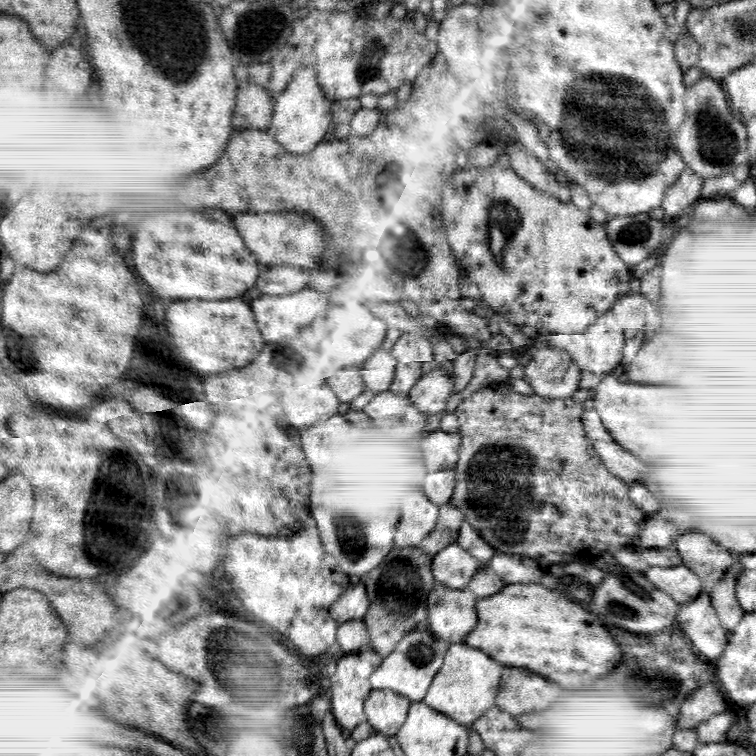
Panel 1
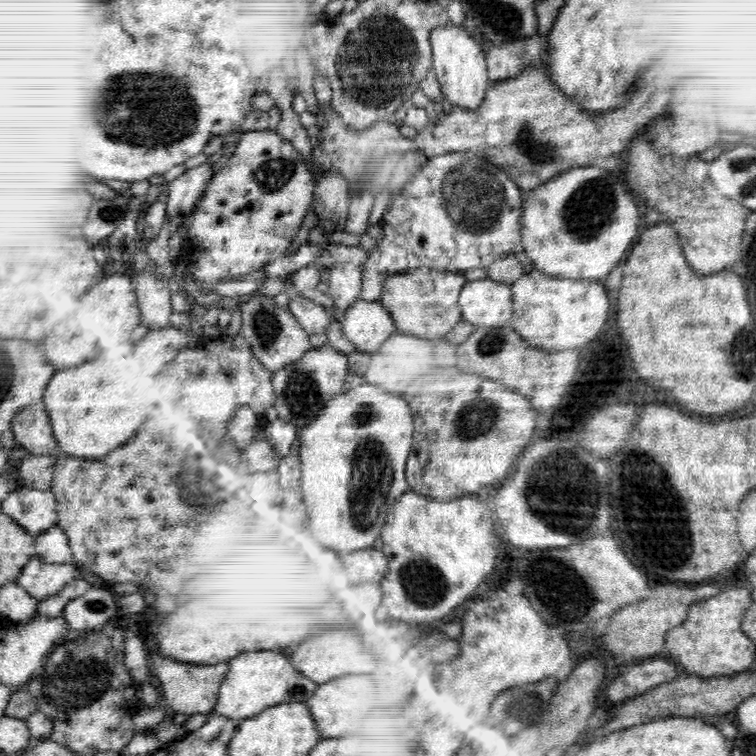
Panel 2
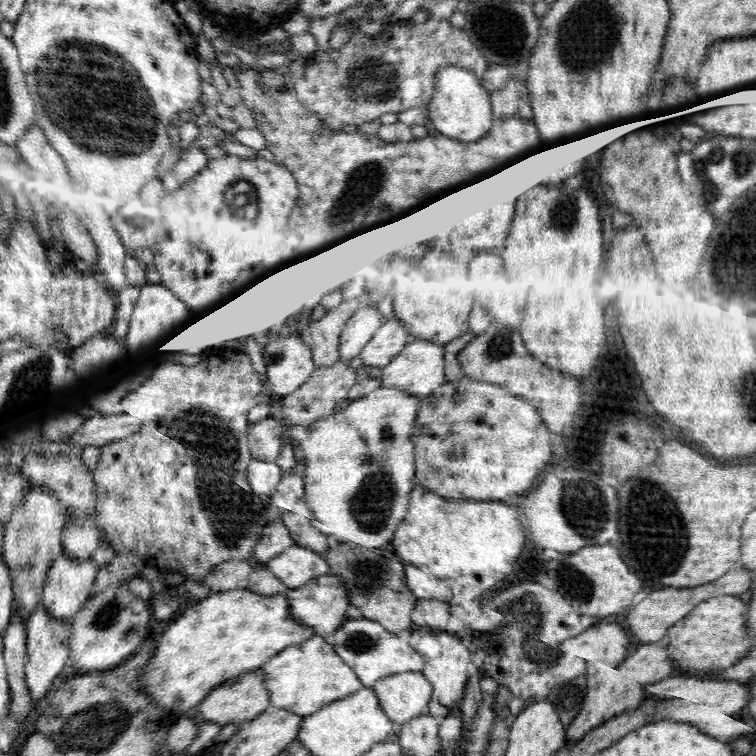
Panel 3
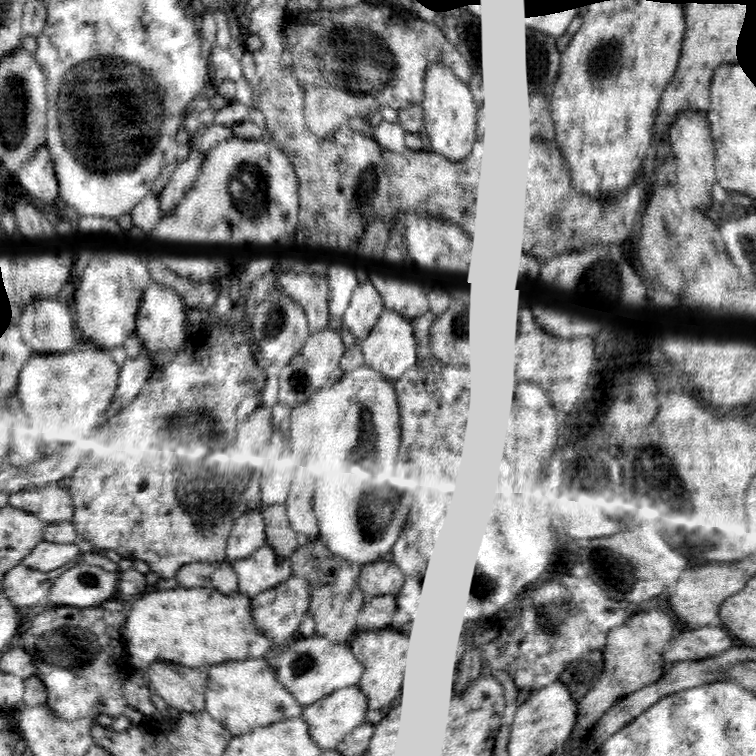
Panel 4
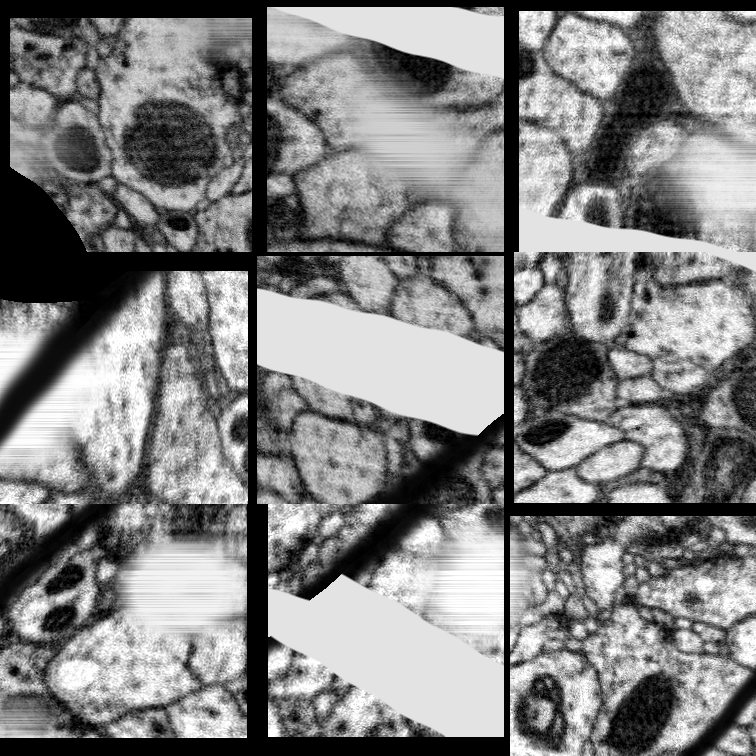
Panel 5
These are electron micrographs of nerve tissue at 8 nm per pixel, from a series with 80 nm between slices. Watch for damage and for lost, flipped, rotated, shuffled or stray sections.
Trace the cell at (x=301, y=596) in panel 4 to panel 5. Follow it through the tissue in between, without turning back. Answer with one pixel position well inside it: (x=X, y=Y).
(x=219, y=651)

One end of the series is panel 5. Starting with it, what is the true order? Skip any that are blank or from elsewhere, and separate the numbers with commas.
5, 1, 3, 4, 2

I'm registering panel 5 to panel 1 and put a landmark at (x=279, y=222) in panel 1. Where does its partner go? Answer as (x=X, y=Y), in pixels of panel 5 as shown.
(x=0, y=478)

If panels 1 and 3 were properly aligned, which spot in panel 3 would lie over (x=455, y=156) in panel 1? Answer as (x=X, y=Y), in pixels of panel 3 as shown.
(x=272, y=157)

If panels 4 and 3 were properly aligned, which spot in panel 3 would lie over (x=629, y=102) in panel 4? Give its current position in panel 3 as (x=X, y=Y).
(x=613, y=79)

